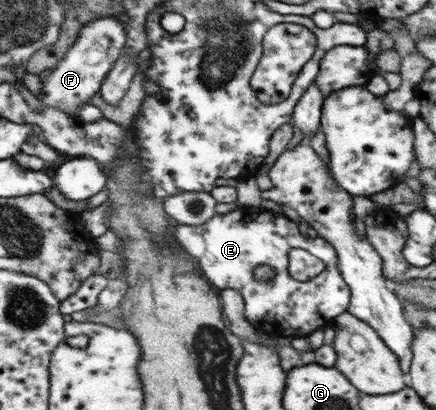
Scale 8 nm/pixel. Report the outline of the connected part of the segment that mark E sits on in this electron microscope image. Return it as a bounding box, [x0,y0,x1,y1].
[172,206,350,341]

